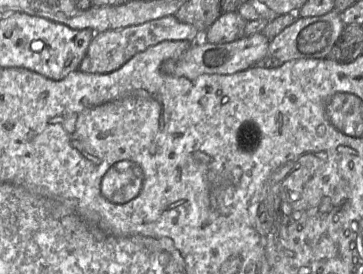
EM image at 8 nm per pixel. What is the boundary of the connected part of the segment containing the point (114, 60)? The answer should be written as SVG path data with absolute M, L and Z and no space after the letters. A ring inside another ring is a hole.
M165 16L140 25L95 33L79 70L84 73L110 73L128 62L134 55L163 41L186 41L195 43L201 39L201 32L190 24L177 20L175 16Z

